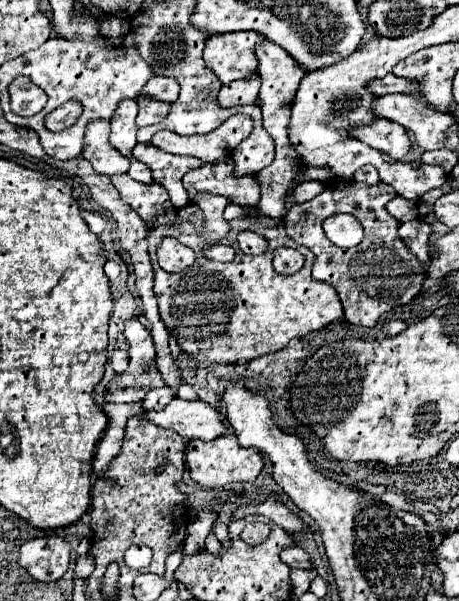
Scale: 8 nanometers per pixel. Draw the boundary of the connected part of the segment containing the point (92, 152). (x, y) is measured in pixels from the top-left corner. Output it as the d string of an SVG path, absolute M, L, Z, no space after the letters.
M92 122L86 130L82 158L86 158L98 174L106 174L106 176L124 174L128 172L130 162L108 142L108 132L110 132L108 122Z

